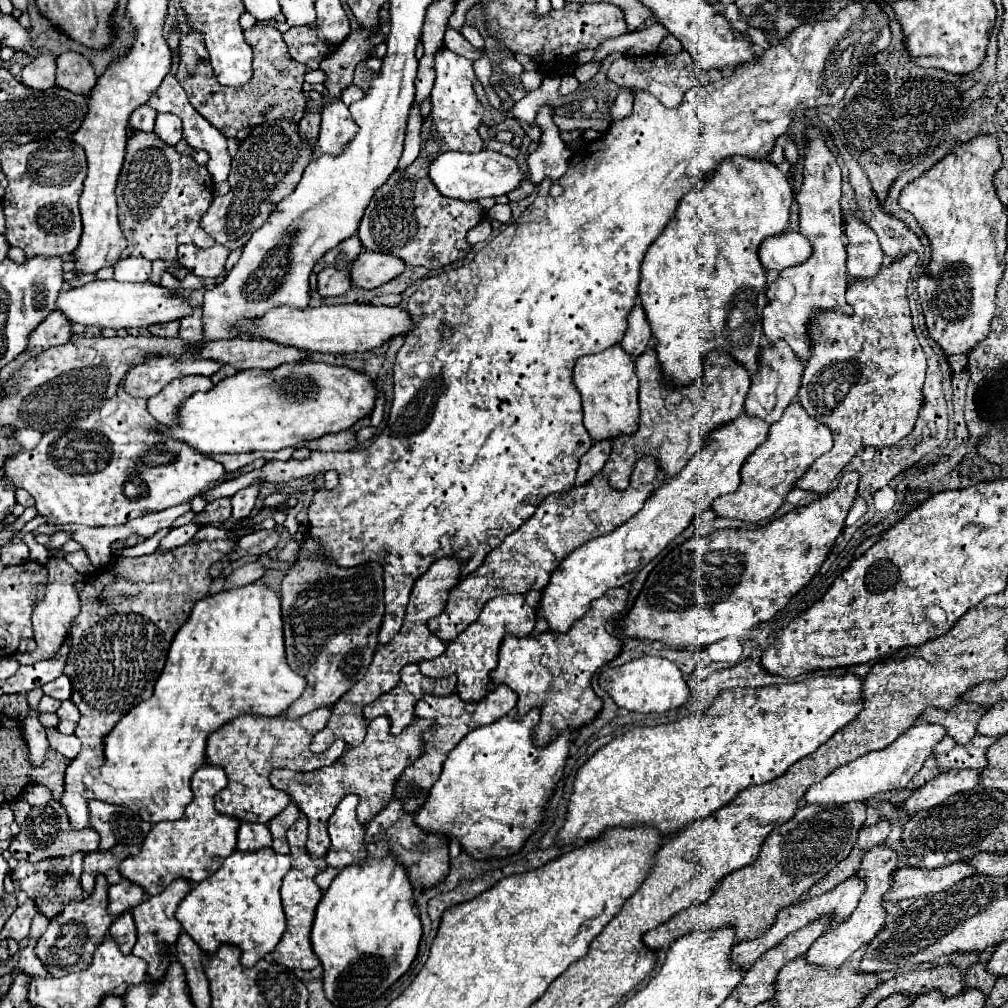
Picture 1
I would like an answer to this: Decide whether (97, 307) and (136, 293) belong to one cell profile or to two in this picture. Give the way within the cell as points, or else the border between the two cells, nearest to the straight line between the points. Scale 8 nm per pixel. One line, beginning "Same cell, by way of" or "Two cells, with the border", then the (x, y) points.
Same cell, by way of (116, 304)

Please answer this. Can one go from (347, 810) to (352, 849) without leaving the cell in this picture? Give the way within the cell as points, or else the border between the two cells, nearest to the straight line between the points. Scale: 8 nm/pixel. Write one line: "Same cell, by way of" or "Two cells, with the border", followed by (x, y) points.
Same cell, by way of (358, 835)

